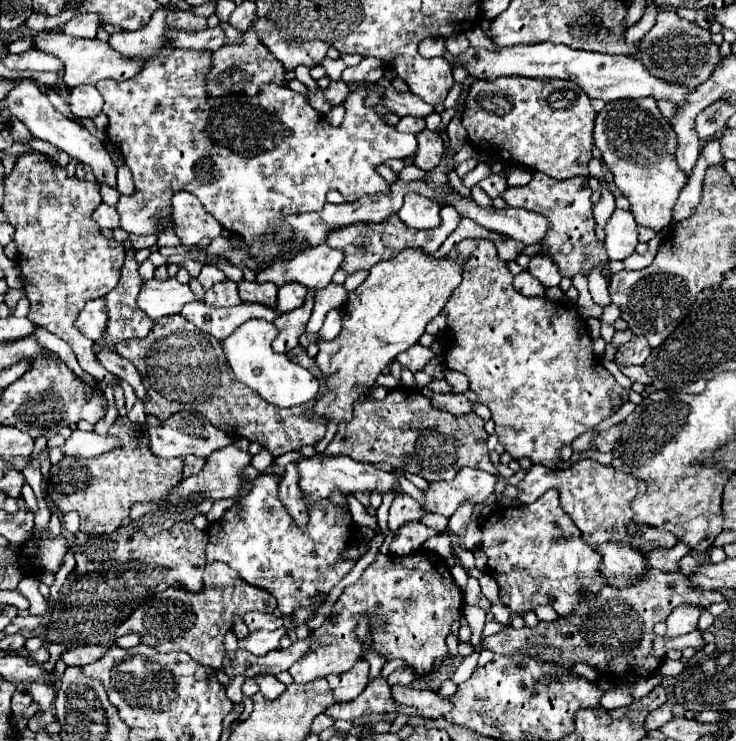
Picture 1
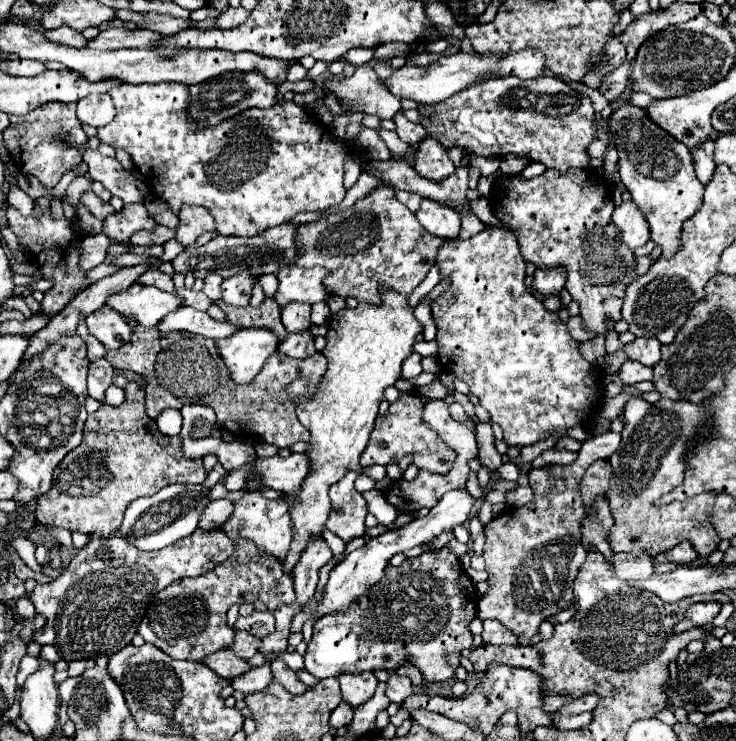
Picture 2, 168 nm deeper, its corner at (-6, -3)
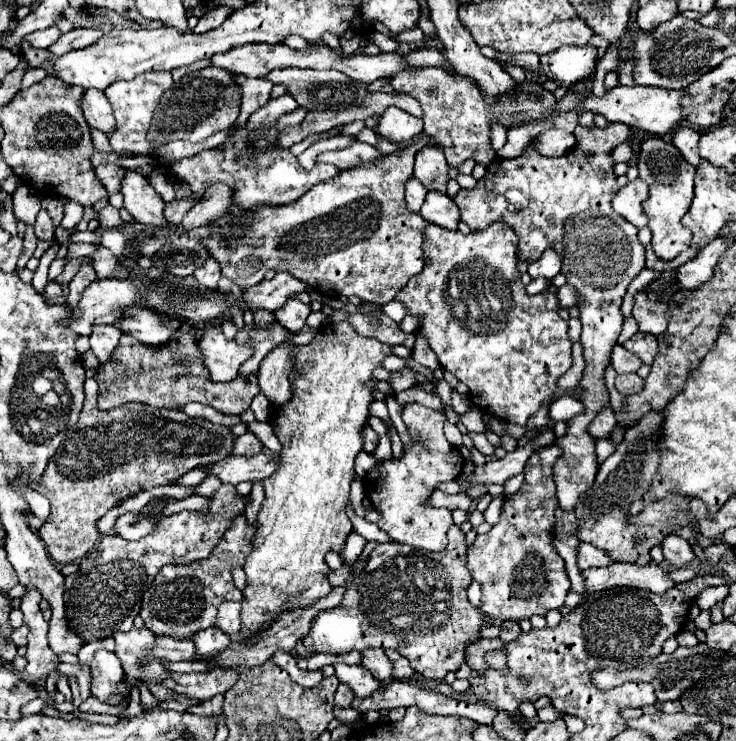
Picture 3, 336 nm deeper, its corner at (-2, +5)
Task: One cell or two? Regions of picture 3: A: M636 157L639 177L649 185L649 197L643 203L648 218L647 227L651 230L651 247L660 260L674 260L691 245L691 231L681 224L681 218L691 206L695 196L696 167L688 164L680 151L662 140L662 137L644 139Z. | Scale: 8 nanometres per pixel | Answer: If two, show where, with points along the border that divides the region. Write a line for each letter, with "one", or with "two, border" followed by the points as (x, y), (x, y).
A: one

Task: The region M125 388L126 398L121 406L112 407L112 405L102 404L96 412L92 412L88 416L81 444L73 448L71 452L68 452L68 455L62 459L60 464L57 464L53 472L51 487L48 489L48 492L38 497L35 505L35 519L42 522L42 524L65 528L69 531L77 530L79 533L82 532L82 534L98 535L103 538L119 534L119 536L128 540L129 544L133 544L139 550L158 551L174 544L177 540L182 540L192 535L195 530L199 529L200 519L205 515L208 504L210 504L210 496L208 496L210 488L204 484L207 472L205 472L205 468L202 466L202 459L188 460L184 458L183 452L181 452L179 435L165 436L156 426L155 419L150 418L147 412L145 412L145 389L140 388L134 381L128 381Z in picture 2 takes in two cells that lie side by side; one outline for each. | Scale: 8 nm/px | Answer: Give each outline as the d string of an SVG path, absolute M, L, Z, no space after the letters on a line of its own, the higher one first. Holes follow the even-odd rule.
M128 381L125 388L124 403L118 407L102 404L92 412L86 419L81 444L57 464L51 487L38 497L35 505L35 519L42 524L107 538L118 534L124 511L137 498L152 496L176 483L204 484L207 472L202 466L203 460L184 458L179 435L165 436L156 426L155 419L145 412L145 389L134 381Z
M176 483L152 496L132 501L124 511L119 536L142 551L158 551L199 529L200 519L210 504L210 488L205 484Z

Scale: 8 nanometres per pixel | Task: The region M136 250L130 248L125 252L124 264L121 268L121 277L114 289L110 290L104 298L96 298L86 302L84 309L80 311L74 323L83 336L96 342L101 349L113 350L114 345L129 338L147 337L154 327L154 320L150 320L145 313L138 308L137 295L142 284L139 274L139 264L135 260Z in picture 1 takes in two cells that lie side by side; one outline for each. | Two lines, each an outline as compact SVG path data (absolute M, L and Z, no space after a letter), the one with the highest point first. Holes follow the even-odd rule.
M130 248L125 252L124 264L121 268L121 277L114 289L110 290L103 298L108 306L109 321L102 338L102 342L97 342L97 347L101 349L113 350L114 345L120 341L129 340L129 338L143 338L147 337L148 333L154 327L154 320L150 320L145 313L138 308L136 303L137 295L142 284L141 275L139 274L139 264L135 260L136 250Z
M96 298L86 302L84 309L80 311L74 323L83 336L94 342L102 342L108 326L108 306L103 298Z

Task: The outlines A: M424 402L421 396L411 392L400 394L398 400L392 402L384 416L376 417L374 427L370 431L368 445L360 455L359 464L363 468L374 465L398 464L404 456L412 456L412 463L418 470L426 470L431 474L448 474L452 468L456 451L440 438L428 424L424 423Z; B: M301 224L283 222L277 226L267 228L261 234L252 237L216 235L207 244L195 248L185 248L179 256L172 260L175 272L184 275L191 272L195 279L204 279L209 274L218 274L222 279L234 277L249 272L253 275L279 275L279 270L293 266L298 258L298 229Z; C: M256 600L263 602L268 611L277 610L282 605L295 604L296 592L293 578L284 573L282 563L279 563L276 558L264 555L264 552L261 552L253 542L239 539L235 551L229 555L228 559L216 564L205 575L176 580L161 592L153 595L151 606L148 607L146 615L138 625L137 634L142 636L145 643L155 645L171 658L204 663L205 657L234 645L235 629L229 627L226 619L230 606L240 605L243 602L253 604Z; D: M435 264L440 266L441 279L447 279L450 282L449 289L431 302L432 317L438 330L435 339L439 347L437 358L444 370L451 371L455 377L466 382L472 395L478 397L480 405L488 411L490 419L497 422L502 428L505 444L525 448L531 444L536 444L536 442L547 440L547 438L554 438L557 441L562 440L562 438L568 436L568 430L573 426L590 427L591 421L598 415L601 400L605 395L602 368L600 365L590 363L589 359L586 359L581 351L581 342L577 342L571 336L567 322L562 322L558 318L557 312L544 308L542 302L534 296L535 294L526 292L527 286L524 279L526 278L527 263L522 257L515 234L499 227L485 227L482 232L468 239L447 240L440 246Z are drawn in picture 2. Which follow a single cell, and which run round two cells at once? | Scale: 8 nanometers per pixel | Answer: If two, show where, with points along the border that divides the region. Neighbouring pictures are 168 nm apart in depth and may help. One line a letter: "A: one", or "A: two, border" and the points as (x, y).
A: one
B: one
C: one
D: one

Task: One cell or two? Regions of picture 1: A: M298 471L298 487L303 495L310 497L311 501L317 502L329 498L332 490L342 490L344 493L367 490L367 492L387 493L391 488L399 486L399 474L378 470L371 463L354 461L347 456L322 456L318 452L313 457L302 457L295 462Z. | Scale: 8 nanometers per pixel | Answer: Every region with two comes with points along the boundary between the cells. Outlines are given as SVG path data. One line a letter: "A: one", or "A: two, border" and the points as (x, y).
A: one

